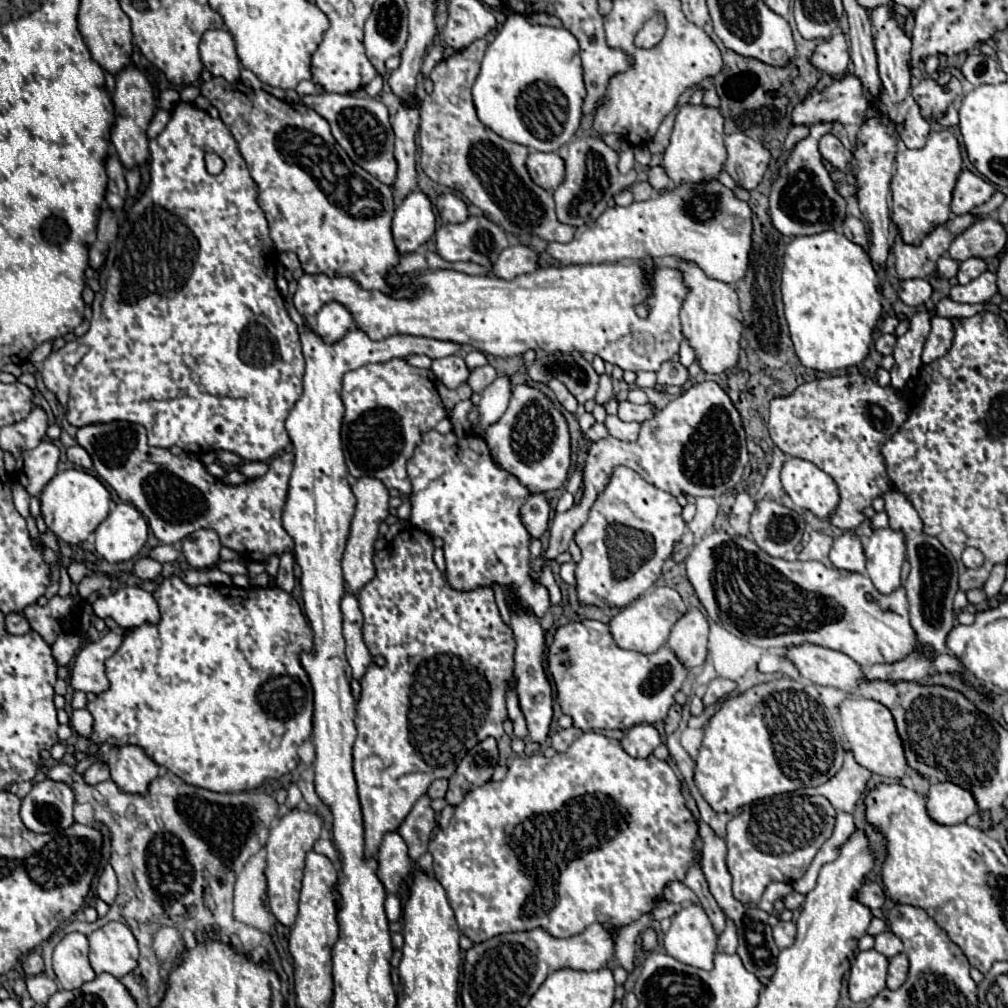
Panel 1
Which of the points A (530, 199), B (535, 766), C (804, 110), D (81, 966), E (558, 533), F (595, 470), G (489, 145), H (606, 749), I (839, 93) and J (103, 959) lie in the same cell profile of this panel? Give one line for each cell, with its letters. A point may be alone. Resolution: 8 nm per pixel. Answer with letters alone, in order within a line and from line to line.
A G
B H
C I
D
E F
J

